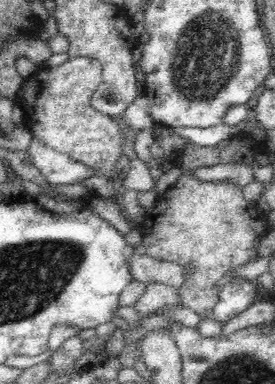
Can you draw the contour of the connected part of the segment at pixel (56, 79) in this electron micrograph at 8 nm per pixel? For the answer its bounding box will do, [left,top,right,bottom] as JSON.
[17,57,124,181]

